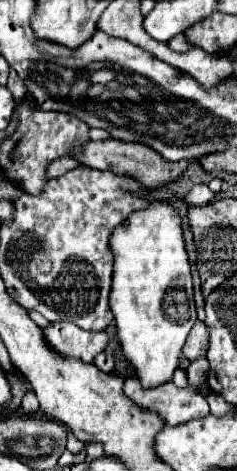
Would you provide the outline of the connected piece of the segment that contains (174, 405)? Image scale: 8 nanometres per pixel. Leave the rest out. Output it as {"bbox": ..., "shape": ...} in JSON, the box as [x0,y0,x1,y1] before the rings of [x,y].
{"bbox":[124,380,208,426],"shape":[[[126,380],[124,392],[126,392],[126,396],[132,396],[132,400],[138,406],[162,414],[168,426],[184,424],[186,420],[194,420],[194,416],[208,416],[208,402],[206,402],[206,398],[202,398],[200,394],[196,394],[192,386],[190,388],[178,388],[172,380],[166,382],[166,384],[154,386],[154,388],[144,388],[138,380]]]}

